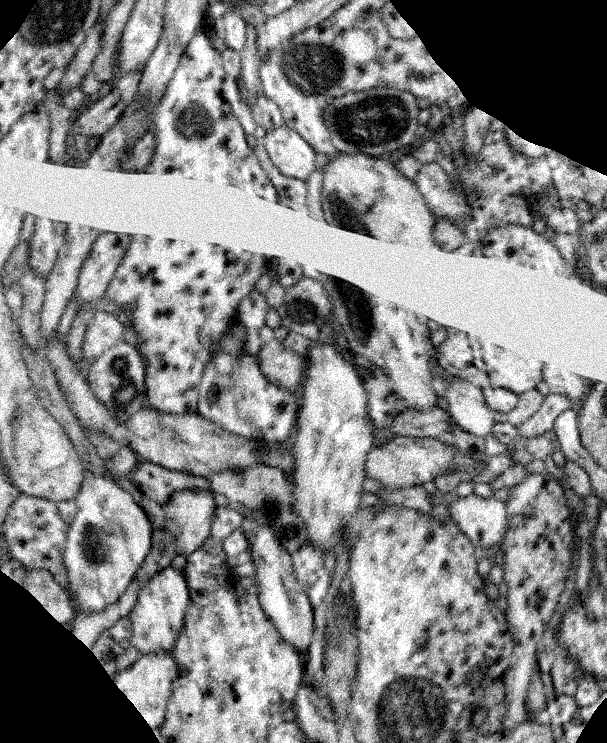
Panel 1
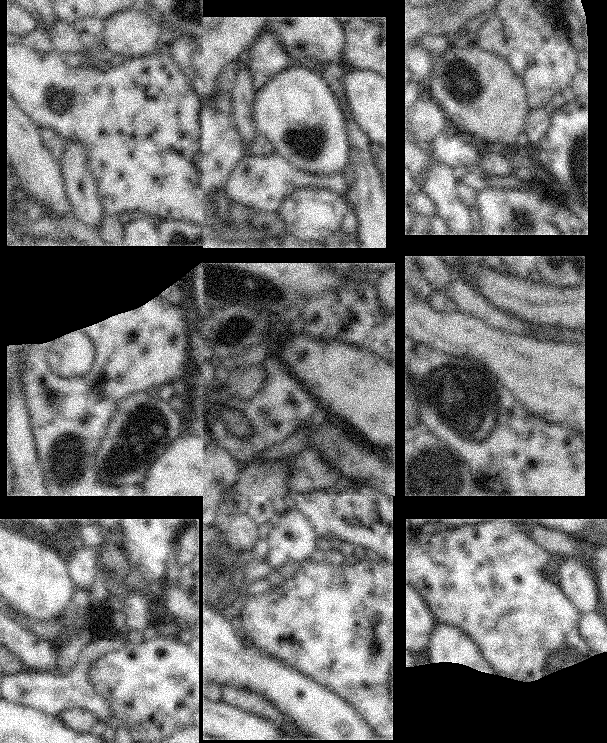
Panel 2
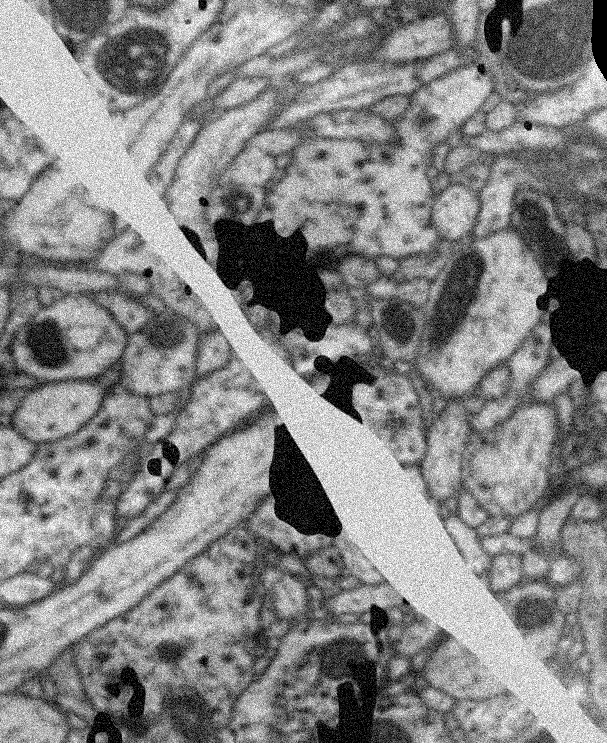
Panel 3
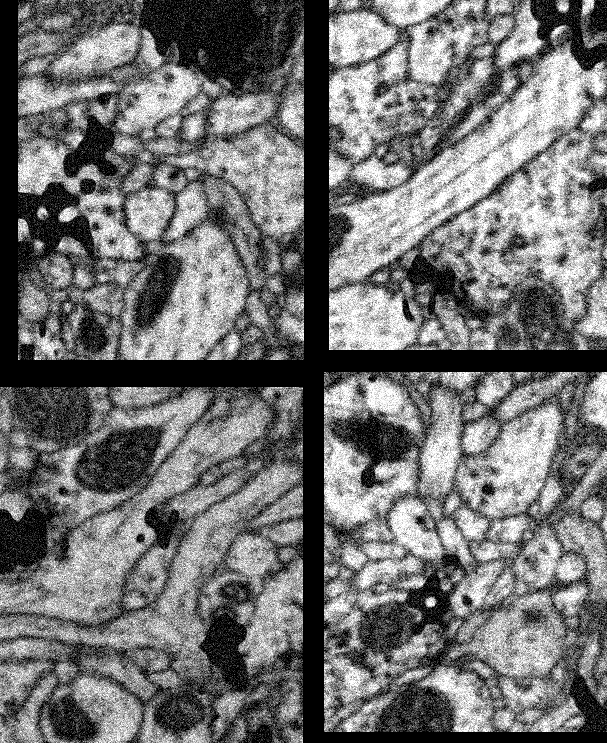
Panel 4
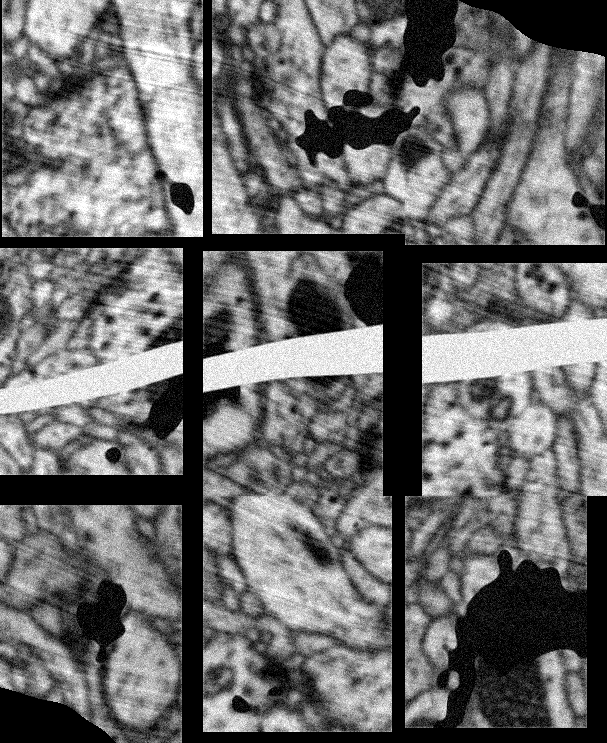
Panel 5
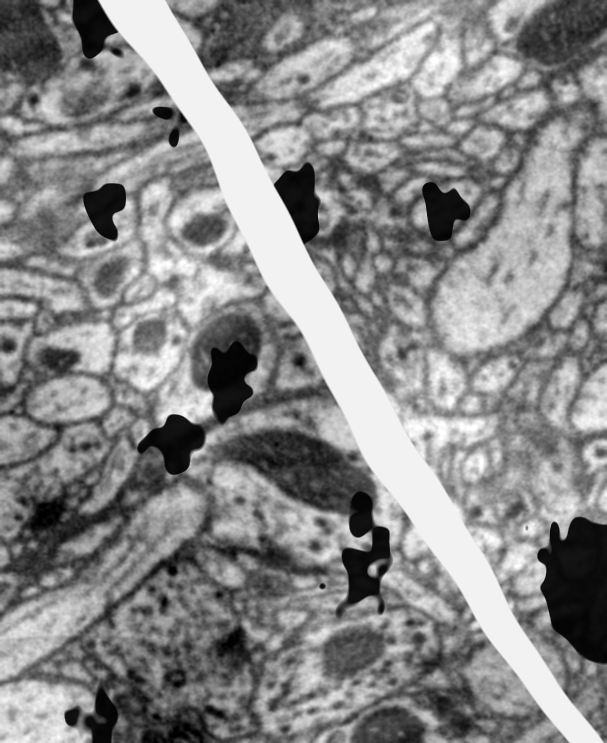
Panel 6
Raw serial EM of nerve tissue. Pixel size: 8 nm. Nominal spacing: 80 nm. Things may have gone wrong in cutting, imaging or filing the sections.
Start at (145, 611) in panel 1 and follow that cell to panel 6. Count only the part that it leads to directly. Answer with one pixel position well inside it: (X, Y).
(63, 400)

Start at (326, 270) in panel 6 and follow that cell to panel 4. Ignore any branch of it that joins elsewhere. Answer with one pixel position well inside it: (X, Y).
(33, 303)

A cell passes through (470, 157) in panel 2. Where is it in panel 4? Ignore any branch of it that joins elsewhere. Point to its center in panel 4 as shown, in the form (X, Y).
(456, 544)

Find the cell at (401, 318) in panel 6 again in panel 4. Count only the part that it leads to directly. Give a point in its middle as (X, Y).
(107, 299)

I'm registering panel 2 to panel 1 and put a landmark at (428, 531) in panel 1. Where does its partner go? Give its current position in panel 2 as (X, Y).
(281, 585)

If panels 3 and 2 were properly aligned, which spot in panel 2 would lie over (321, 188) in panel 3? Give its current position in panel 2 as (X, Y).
(141, 168)

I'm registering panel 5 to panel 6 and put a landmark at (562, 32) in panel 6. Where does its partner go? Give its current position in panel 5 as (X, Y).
(501, 681)

